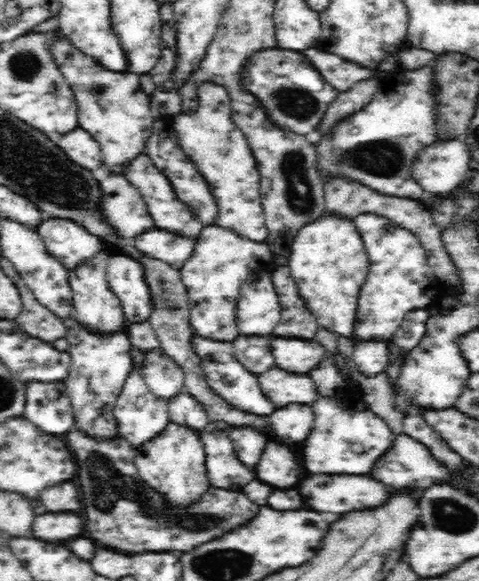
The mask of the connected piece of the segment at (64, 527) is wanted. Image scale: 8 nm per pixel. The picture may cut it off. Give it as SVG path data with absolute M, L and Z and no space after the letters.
M59 512L59 514L43 514L35 520L35 538L55 542L55 540L67 540L83 534L85 520L79 514L71 512Z

